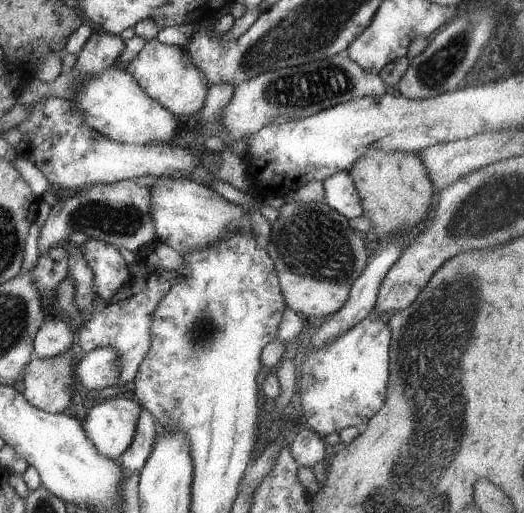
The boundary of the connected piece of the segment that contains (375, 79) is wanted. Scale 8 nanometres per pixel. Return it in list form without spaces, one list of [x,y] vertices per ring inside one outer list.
[[[343,51],[322,61],[267,71],[239,83],[218,118],[232,141],[245,141],[246,137],[280,119],[310,117],[357,97],[377,98],[385,94],[385,90],[385,81],[379,74],[365,72]]]

